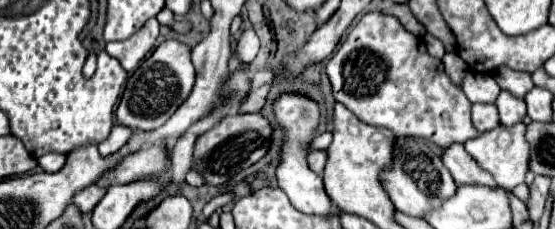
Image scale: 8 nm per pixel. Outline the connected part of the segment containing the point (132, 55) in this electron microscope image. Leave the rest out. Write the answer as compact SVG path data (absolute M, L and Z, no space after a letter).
M152 18L130 38L122 42L108 42L106 52L112 58L116 58L126 72L134 72L134 68L138 68L140 62L152 52L158 38L158 30L160 30L160 24L156 18Z

